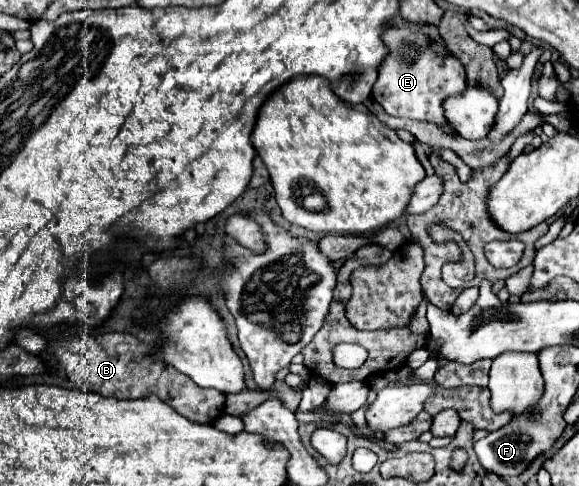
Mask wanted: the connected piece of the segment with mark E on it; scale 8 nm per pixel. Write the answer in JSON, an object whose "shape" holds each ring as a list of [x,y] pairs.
{"shape":[[[392,25],[384,35],[384,43],[390,47],[390,55],[378,69],[378,81],[374,83],[374,99],[392,117],[406,117],[416,121],[428,121],[438,125],[444,133],[458,137],[452,125],[444,117],[442,103],[446,97],[462,95],[468,87],[466,71],[462,63],[452,55],[436,55],[430,51],[430,35],[422,33],[418,25]]]}

